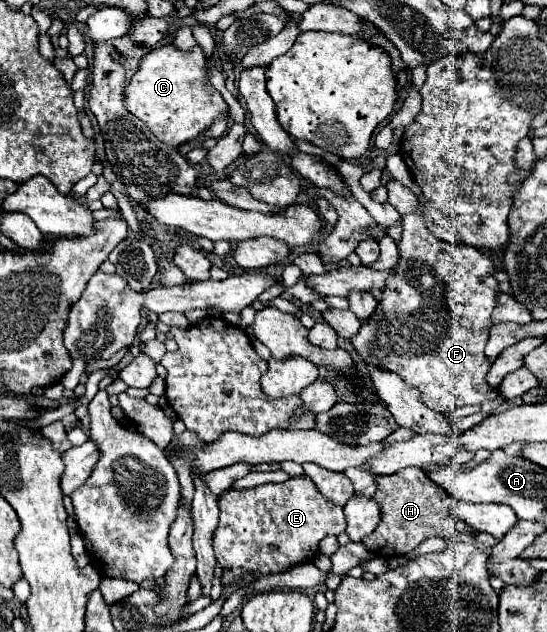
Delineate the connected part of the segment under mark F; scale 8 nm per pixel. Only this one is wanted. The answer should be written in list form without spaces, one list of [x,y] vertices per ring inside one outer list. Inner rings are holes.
[[[420,207],[416,213],[402,219],[404,233],[398,243],[398,263],[392,269],[392,279],[388,279],[388,287],[382,291],[382,301],[378,301],[374,315],[362,321],[360,331],[352,337],[352,345],[368,365],[384,367],[418,389],[426,407],[438,413],[450,413],[462,405],[478,405],[500,397],[498,387],[486,383],[490,363],[484,355],[498,281],[490,275],[496,267],[484,253],[470,245],[452,245],[432,237],[424,225],[422,213]]]

